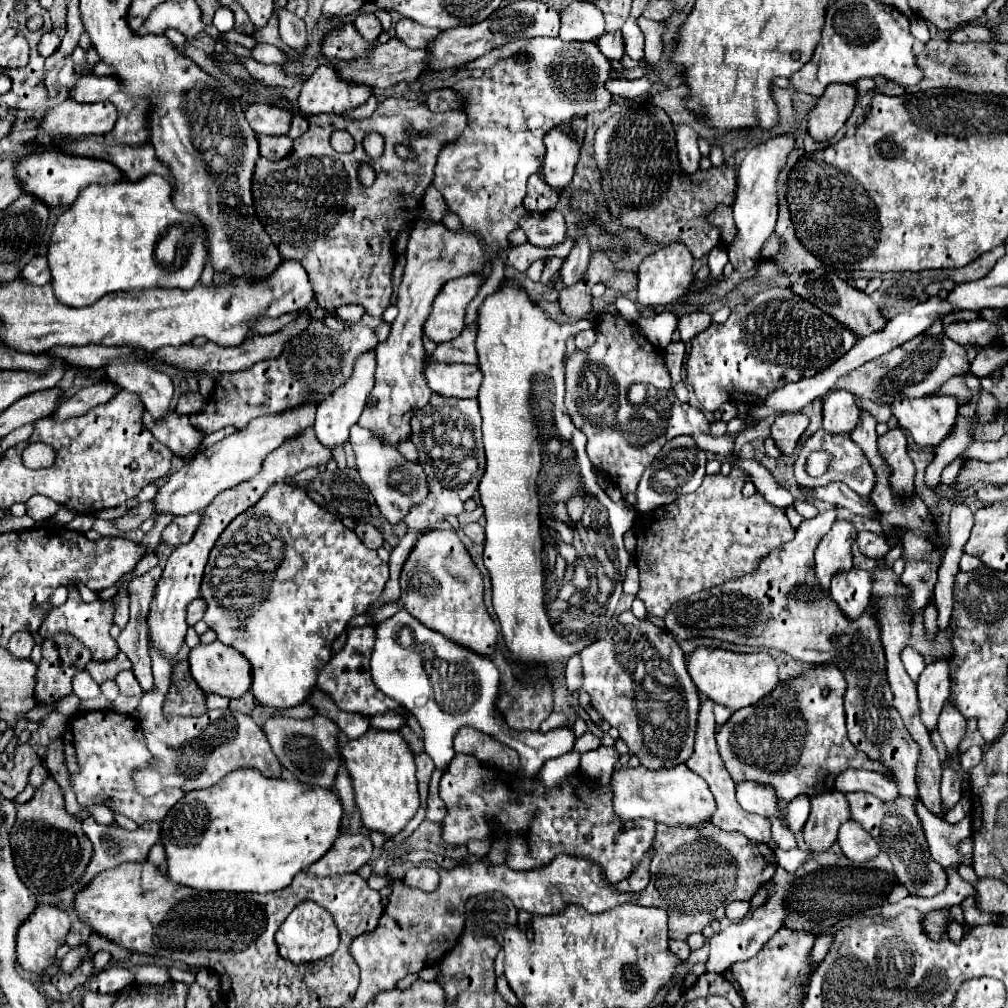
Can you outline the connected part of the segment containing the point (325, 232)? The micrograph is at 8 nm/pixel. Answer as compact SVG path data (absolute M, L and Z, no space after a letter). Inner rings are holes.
M385 98L373 116L365 120L347 120L343 116L335 114L315 114L309 118L309 130L293 140L293 152L279 160L267 160L259 158L253 174L253 200L257 206L257 214L261 224L265 226L271 240L279 246L279 252L287 260L299 262L315 288L315 300L317 304L333 314L337 308L345 304L359 304L365 308L365 314L373 318L383 318L383 312L391 304L391 272L395 266L393 246L399 238L399 232L403 226L411 226L421 216L421 202L427 192L427 188L433 184L433 168L439 156L439 150L447 142L455 142L459 134L463 134L467 126L467 114L463 110L449 110L445 114L431 112L423 102L413 102L405 98ZM335 128L347 128L351 136L355 138L355 150L351 154L339 154L331 148L329 136ZM433 128L437 130L435 136L421 136L421 130ZM367 132L379 132L385 138L385 152L379 160L371 160L361 140ZM395 144L407 144L417 152L415 162L403 162L395 156ZM369 164L373 166L377 178L371 186L363 186L359 180L359 166Z

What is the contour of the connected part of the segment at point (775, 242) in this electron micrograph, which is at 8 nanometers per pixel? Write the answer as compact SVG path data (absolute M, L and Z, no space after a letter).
M771 234L771 238L765 242L765 246L763 246L761 254L763 254L763 258L765 258L765 260L771 260L771 258L775 258L781 250L783 250L783 242L779 242L777 234Z

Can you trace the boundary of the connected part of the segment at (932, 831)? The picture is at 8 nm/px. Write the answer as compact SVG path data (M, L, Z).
M921 804L917 806L917 816L923 824L923 832L925 832L933 860L937 860L941 866L953 866L953 864L969 866L971 864L971 858L959 852L961 840L971 836L971 818L963 818L959 824L951 826L943 818L937 818L935 814L931 814Z

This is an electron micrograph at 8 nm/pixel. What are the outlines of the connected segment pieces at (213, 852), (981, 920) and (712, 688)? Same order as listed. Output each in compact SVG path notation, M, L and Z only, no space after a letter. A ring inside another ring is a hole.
M237 770L215 786L187 792L163 818L161 842L167 852L167 876L197 890L273 892L291 884L293 876L317 862L337 840L343 804L333 790L305 786L285 778L263 778L257 770Z
M972 897L965 898L965 900L961 902L961 908L963 910L965 922L970 925L970 927L991 924L993 921L994 924L1000 922L1000 917L998 915L994 914L993 916L978 910Z
M697 648L687 658L687 670L699 692L703 692L715 704L721 704L733 712L745 706L753 706L755 702L759 702L759 698L771 694L771 690L775 690L775 686L779 684L777 662L767 652L735 654L721 648Z

